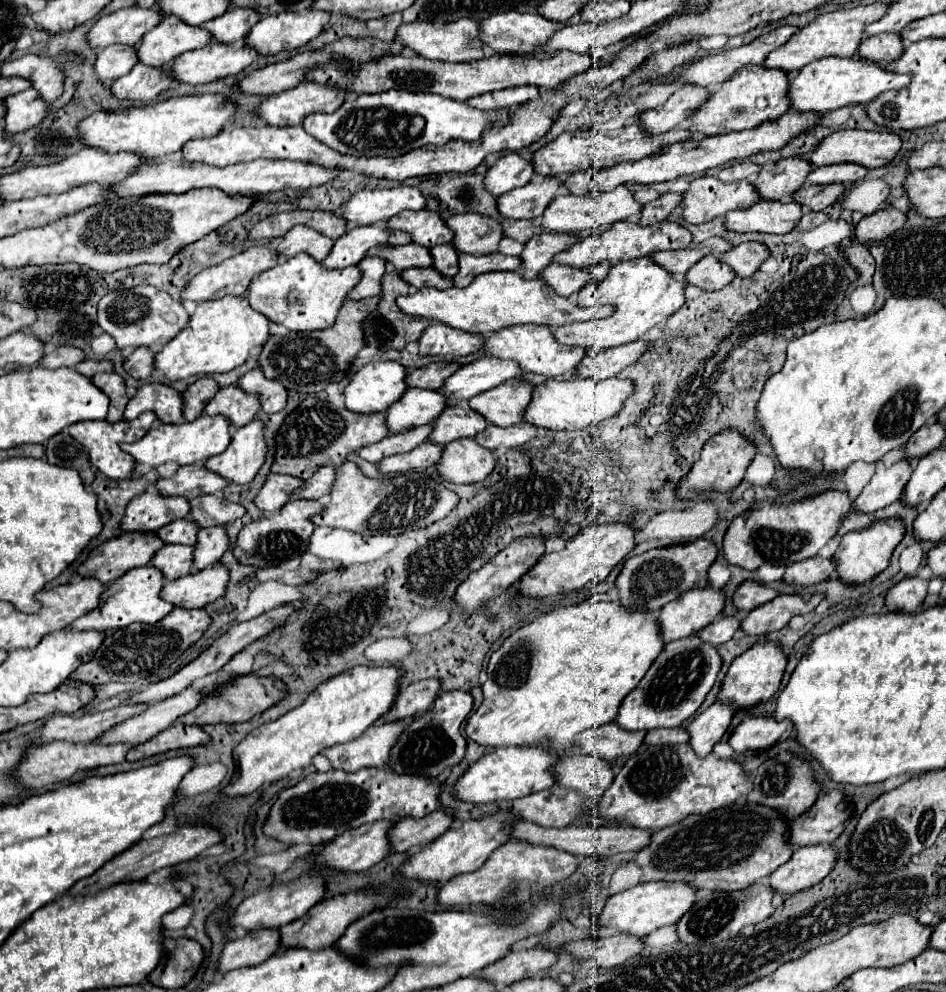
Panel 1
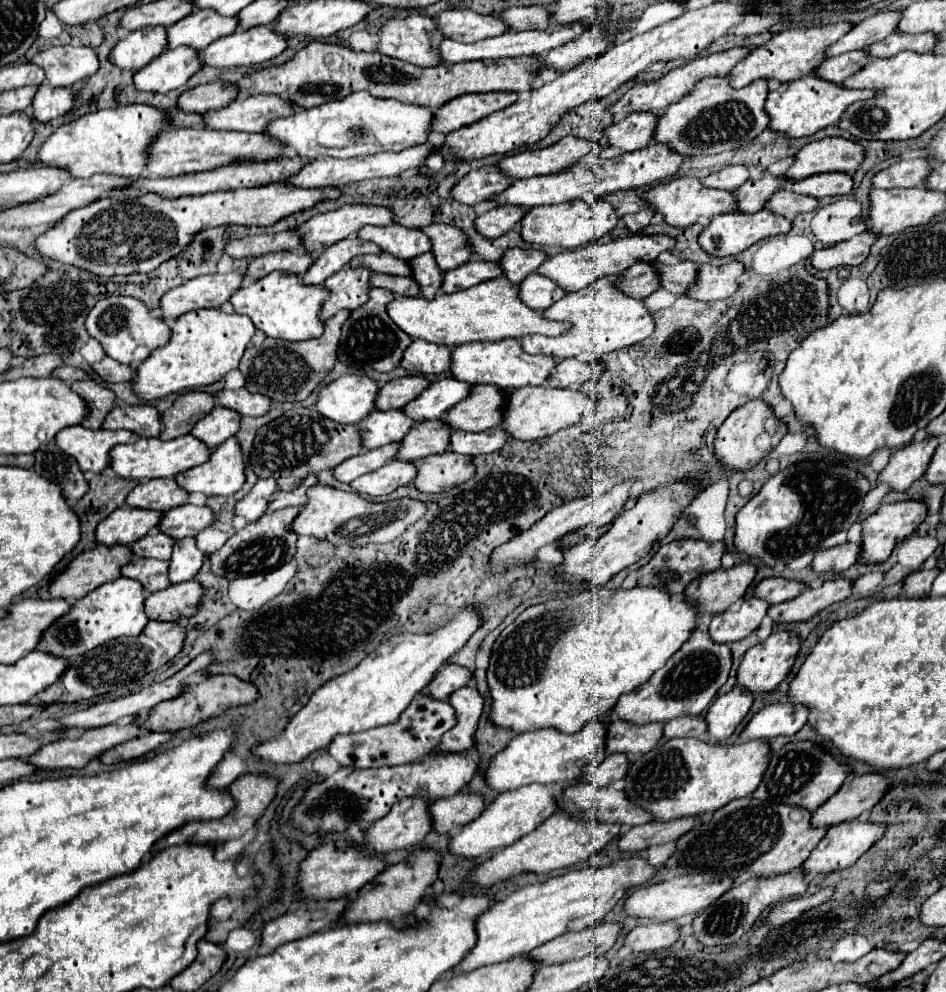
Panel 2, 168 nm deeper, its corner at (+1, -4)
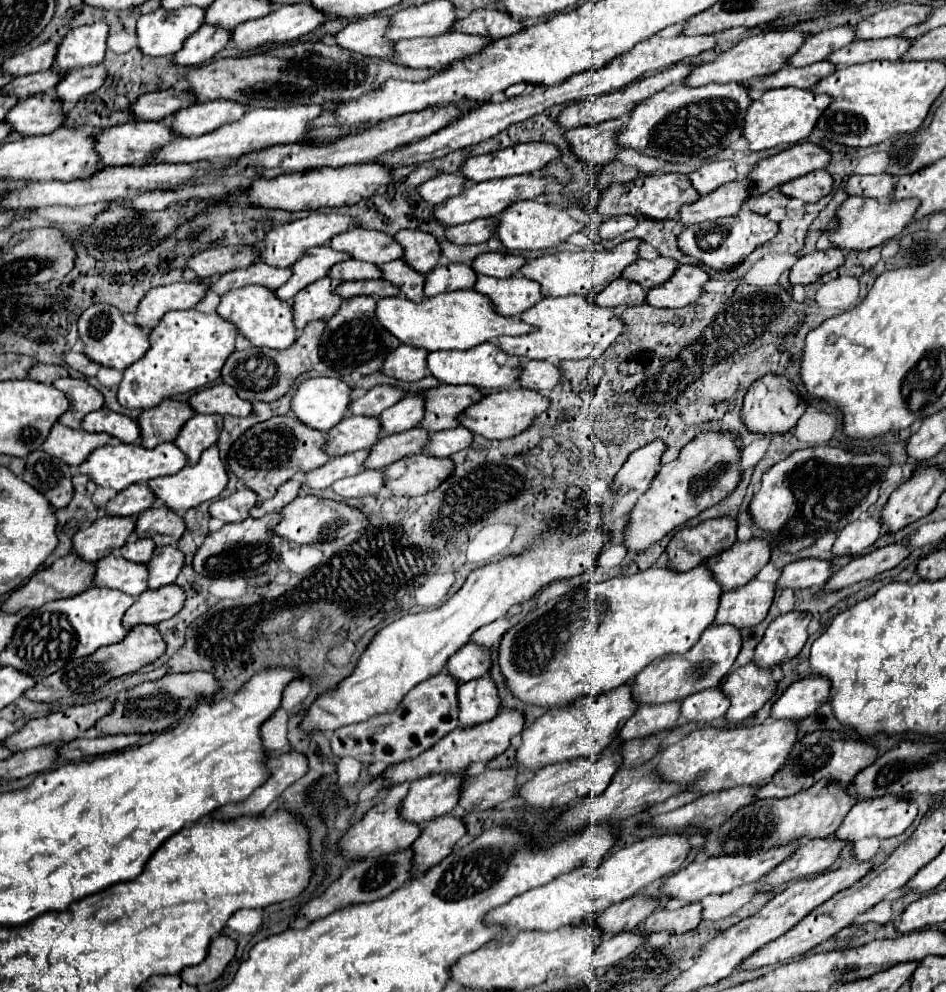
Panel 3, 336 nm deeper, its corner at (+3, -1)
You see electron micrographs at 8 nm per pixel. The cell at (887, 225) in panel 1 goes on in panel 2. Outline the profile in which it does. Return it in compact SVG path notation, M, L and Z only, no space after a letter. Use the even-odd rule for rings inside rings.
M863 231L847 241L841 241L831 247L815 251L813 265L817 269L831 269L837 265L861 265L867 259L867 255L877 239L879 237L875 237L875 233Z

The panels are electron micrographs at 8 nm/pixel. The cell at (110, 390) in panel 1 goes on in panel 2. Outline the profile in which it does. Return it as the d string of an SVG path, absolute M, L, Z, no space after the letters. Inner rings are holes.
M93 379L71 383L71 389L79 393L89 405L89 417L83 421L83 427L101 429L107 413L115 407L115 401L117 401L115 393Z

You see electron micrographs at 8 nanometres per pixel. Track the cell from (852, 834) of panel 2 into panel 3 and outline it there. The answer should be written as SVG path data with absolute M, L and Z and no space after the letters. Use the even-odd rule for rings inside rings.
M897 796L859 800L839 826L837 838L855 842L867 836L899 836L917 818L917 810L915 802Z

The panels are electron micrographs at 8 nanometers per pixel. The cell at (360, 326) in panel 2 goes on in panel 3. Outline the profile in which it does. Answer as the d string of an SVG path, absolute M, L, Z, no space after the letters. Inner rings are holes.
M355 296L343 300L341 308L331 316L325 324L319 342L321 362L333 368L339 376L349 376L351 372L359 372L361 376L373 374L381 368L383 360L399 346L401 342L393 338L375 318L375 300L371 296Z

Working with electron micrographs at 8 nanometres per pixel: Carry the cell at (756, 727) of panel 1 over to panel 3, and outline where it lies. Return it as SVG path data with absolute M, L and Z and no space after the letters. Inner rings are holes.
M821 674L801 678L793 682L783 692L783 696L773 704L773 716L803 720L829 700L829 692L829 680L821 678Z

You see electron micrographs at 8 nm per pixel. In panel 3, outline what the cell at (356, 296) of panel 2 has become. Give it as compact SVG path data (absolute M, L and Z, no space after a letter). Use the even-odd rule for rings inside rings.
M321 278L309 286L305 286L295 298L293 298L293 324L297 330L301 330L305 324L313 320L323 320L333 316L339 306L341 298L333 294L335 286L339 286L339 280L333 278Z

